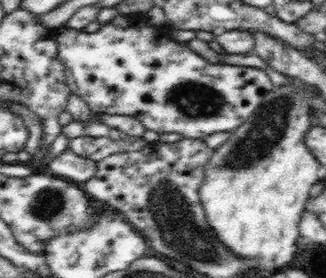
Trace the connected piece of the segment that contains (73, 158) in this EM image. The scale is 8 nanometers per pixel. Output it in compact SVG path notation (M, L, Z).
M67 147L62 154L48 163L46 168L56 177L82 184L96 176L96 164L96 161L84 158Z

